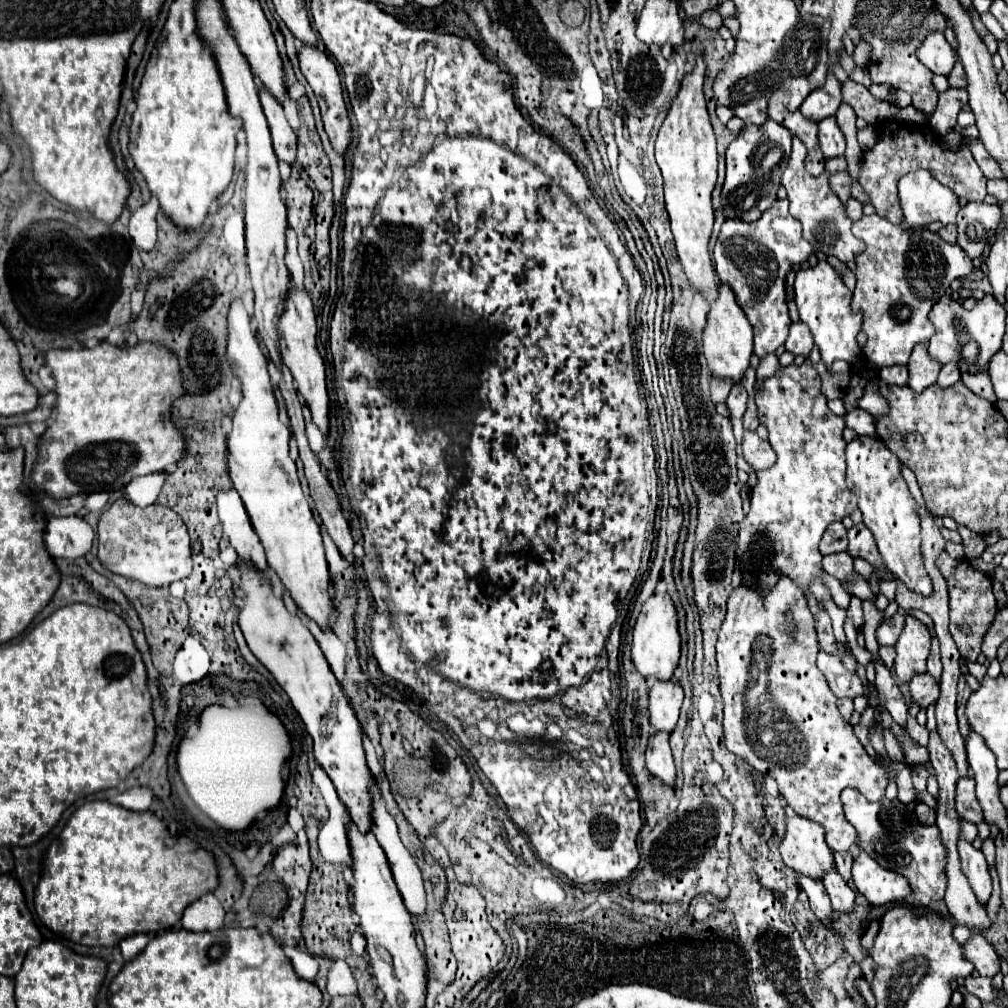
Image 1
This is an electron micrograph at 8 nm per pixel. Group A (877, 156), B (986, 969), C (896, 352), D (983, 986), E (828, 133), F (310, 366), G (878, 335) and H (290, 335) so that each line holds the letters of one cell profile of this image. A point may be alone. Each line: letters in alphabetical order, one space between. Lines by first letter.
A
B
C G
D
E
F H

